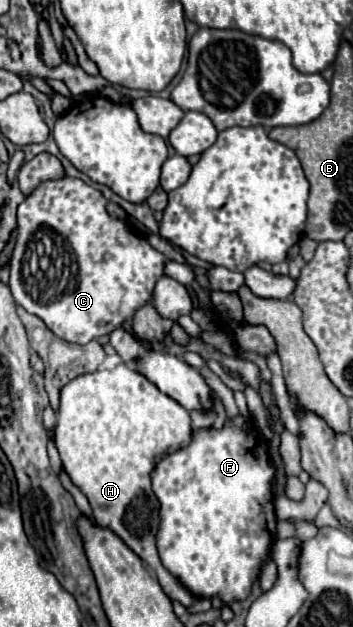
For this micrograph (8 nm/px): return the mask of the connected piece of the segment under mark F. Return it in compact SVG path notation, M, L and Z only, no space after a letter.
M242 417L226 421L224 429L194 431L194 439L186 449L158 461L152 473L154 493L160 499L158 553L164 567L178 577L194 597L220 595L224 603L246 599L252 581L258 577L260 565L266 561L274 543L276 517L272 503L274 469L266 461L266 441L256 429L242 431Z

